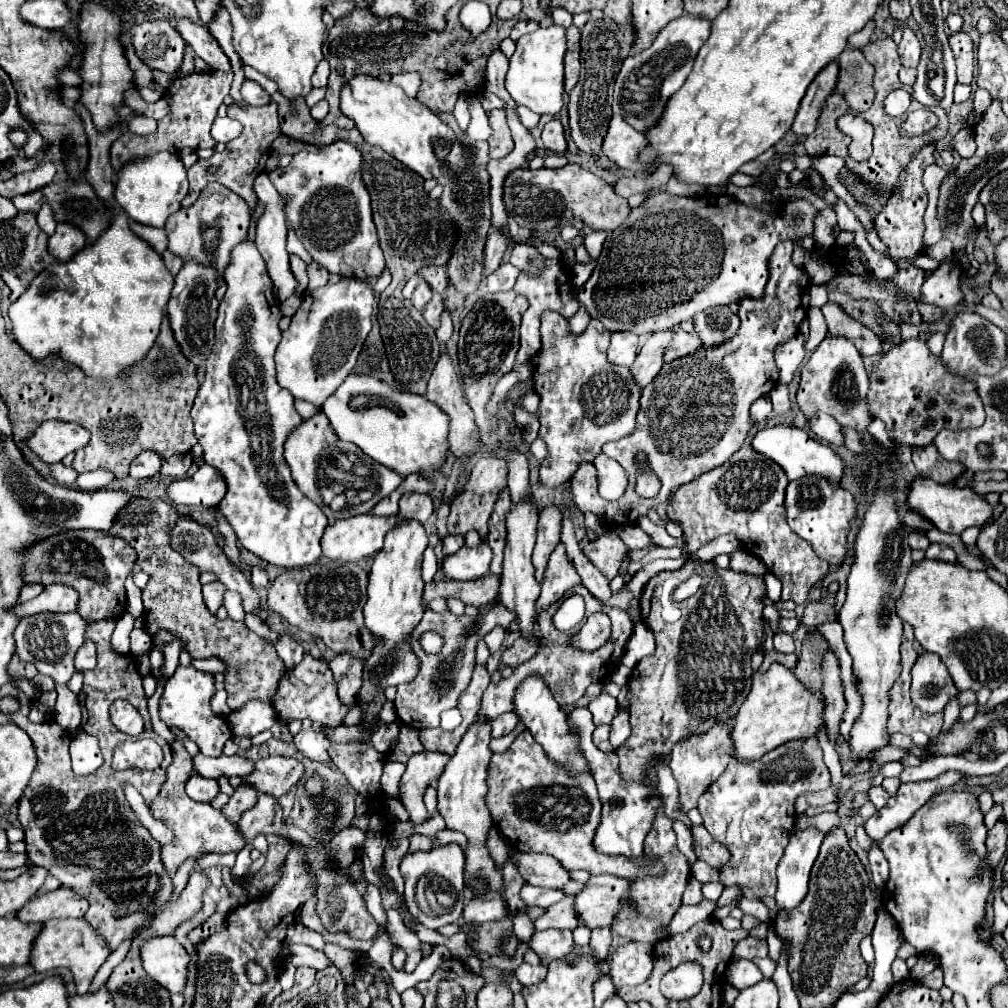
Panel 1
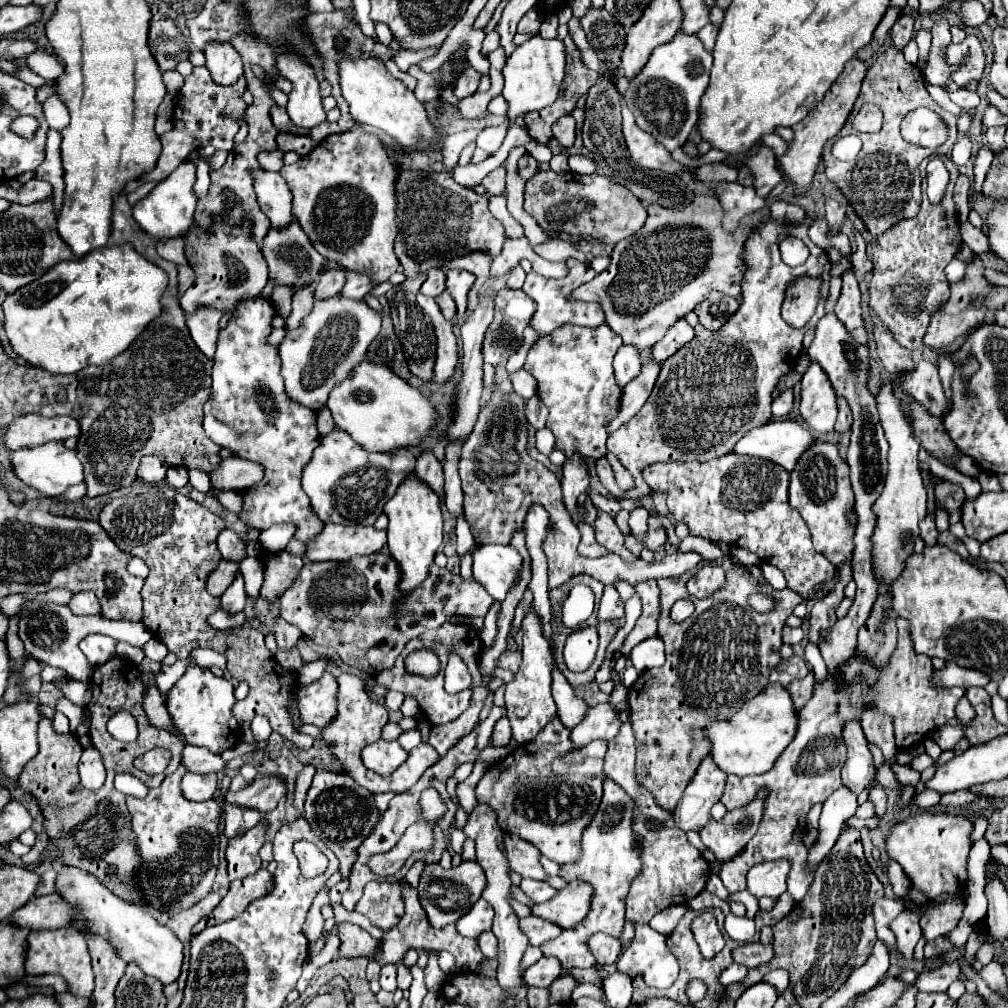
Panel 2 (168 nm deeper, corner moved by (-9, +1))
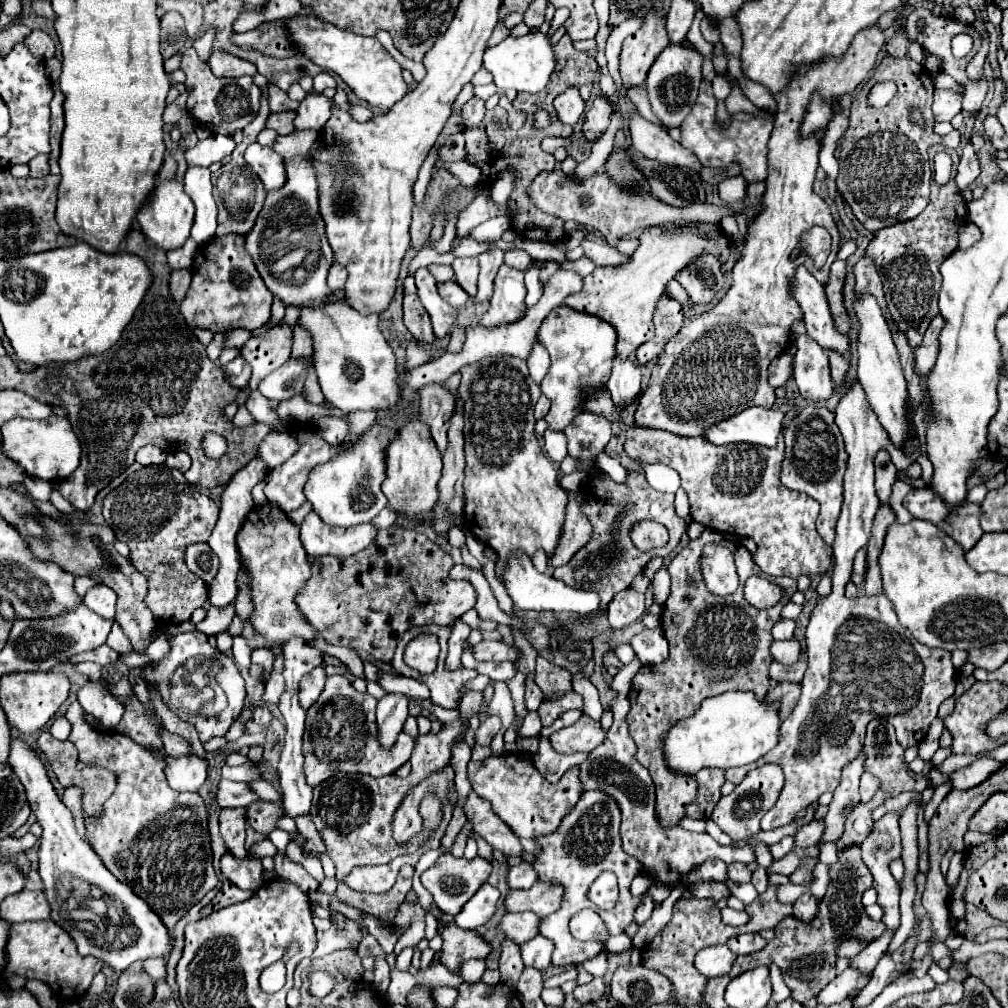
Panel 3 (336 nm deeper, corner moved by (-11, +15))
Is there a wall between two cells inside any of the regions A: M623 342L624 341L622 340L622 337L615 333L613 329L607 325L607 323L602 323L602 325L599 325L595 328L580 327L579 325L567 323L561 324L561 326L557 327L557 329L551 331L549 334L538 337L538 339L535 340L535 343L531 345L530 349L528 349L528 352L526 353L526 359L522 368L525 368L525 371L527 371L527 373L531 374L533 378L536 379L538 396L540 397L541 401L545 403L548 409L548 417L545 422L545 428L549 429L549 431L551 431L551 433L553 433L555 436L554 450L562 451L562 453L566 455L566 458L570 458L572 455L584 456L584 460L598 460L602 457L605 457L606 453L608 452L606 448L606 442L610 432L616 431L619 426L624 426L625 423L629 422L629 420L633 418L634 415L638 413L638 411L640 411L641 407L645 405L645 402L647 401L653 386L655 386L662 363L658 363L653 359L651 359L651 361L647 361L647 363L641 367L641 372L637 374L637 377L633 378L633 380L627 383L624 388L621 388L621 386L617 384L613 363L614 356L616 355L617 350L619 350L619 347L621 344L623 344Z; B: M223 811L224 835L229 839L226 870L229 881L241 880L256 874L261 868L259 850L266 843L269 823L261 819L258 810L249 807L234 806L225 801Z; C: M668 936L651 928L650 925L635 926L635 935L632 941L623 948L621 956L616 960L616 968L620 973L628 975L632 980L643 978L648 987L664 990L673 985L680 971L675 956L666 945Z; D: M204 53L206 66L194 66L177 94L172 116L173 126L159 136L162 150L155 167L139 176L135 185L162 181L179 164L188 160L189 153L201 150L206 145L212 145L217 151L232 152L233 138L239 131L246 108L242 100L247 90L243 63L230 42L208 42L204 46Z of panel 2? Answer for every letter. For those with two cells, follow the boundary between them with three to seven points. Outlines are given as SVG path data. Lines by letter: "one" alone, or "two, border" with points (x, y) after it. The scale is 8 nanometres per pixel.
A: two, border (624, 388), (621, 391), (620, 406), (606, 424), (609, 432)
B: two, border (260, 818), (252, 827), (228, 838)
C: one
D: two, border (206, 66), (212, 80), (220, 84), (231, 84), (243, 76)

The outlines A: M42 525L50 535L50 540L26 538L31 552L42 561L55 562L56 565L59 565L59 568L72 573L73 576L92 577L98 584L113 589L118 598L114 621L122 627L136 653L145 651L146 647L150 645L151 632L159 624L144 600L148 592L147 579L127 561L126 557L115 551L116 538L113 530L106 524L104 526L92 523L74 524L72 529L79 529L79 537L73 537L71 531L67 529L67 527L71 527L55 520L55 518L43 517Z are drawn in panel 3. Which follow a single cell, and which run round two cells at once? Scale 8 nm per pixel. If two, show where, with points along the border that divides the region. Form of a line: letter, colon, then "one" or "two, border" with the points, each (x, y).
A: one

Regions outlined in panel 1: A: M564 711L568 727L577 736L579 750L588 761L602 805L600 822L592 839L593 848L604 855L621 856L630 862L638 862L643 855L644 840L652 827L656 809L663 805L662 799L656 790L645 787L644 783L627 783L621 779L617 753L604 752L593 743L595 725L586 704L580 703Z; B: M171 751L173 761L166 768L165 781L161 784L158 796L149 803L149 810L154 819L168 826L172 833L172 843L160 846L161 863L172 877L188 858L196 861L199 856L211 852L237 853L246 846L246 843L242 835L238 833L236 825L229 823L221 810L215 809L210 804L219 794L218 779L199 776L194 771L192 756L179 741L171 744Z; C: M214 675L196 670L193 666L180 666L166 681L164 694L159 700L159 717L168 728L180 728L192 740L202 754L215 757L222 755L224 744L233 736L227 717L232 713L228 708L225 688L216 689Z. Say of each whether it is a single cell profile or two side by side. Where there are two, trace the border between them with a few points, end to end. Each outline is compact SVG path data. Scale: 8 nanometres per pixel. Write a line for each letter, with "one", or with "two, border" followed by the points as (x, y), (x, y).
A: one
B: two, border (194, 771), (187, 778), (184, 784), (184, 791), (195, 801), (209, 803)
C: two, border (217, 690), (209, 698), (209, 706), (215, 713), (225, 718)

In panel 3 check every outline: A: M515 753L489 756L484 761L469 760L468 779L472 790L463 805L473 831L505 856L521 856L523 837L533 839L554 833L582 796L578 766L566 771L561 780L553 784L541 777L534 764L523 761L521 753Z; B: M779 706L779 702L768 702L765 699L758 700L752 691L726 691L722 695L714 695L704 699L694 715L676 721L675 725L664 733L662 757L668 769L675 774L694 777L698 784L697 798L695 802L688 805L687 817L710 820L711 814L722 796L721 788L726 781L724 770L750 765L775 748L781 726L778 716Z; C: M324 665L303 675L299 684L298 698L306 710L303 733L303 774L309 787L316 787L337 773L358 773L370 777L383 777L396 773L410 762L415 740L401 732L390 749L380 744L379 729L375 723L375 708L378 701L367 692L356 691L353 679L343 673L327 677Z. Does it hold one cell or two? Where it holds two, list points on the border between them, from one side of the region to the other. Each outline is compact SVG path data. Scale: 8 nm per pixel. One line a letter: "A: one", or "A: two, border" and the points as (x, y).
A: two, border (472, 790), (490, 804), (491, 809), (520, 839)
B: two, border (724, 769), (718, 767), (701, 768), (694, 776)
C: two, border (328, 677), (314, 702), (305, 709)

